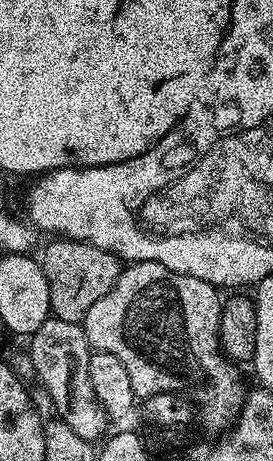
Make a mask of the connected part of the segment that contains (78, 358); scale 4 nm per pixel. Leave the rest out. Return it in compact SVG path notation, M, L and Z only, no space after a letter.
M50 316L46 322L39 324L28 342L27 353L33 365L33 373L36 381L41 381L40 389L51 396L56 417L66 422L71 432L83 436L83 440L96 443L104 439L107 434L105 425L110 425L111 419L99 404L95 388L91 388L91 378L87 376L91 347L85 339L84 325Z

